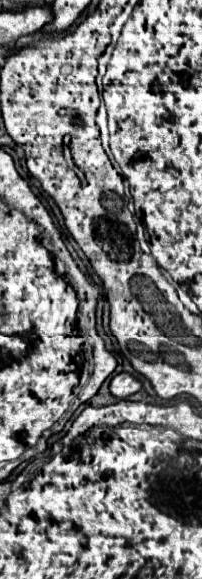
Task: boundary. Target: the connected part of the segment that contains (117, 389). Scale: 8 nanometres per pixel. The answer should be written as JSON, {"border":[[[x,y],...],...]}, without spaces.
{"border":[[[119,372],[117,376],[113,376],[109,388],[111,388],[113,396],[125,400],[127,396],[131,396],[131,394],[141,390],[141,382],[137,378],[133,378],[131,374],[127,374],[127,372]]]}

